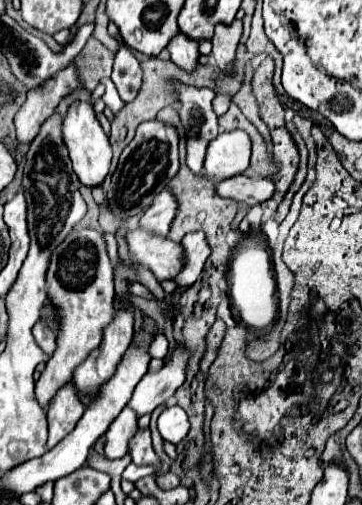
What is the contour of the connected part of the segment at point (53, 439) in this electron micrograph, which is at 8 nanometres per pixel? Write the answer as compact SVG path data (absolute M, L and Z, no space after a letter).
M73 383L63 385L52 400L49 413L46 414L49 421L47 449L55 447L65 435L69 435L75 429L84 411L85 405L79 400L75 385Z

